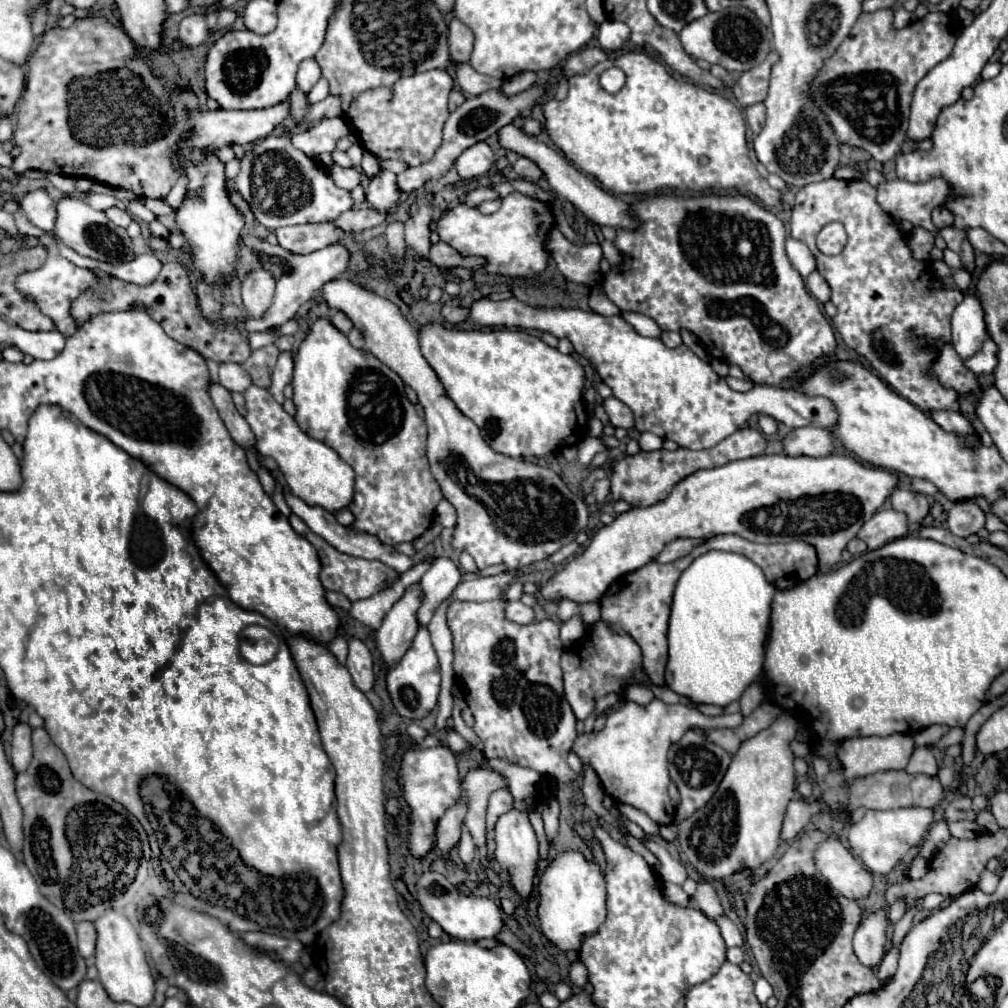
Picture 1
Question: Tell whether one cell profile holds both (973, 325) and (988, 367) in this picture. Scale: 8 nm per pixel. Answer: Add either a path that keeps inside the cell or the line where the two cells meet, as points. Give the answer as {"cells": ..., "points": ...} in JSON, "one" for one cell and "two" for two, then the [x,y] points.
{"cells":"two","points":[[965,360],[970,359],[970,357],[973,357],[974,355],[977,355],[982,350],[984,341],[989,336]]}

